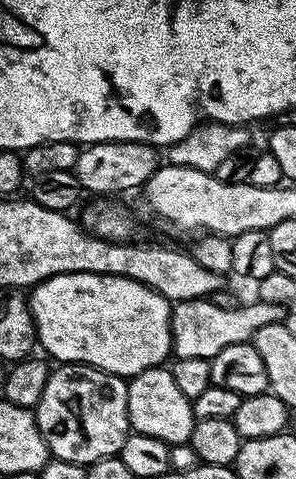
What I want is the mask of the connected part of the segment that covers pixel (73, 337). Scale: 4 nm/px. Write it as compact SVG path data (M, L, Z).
M65 273L64 275L50 277L47 281L42 281L39 285L33 286L33 288L29 290L28 300L30 310L34 316L34 331L37 344L41 346L41 348L43 345L43 347L55 357L55 362L58 363L90 365L93 369L103 369L105 373L114 373L118 377L129 379L145 369L159 368L159 366L165 362L162 360L168 355L170 357L174 348L173 331L171 329L172 302L164 295L160 295L156 291L149 289L144 283L136 283L132 279L124 279L116 275L96 275L95 273Z

